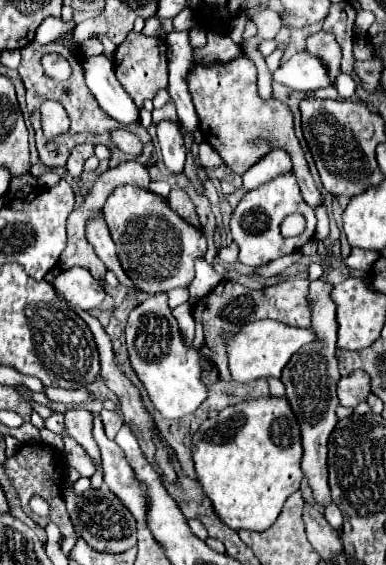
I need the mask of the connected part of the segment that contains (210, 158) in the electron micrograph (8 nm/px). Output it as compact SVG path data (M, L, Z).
M203 141L203 143L199 145L199 163L201 163L201 167L207 169L207 171L225 165L223 159L219 157L219 153L217 153L217 151L207 143L207 141Z

